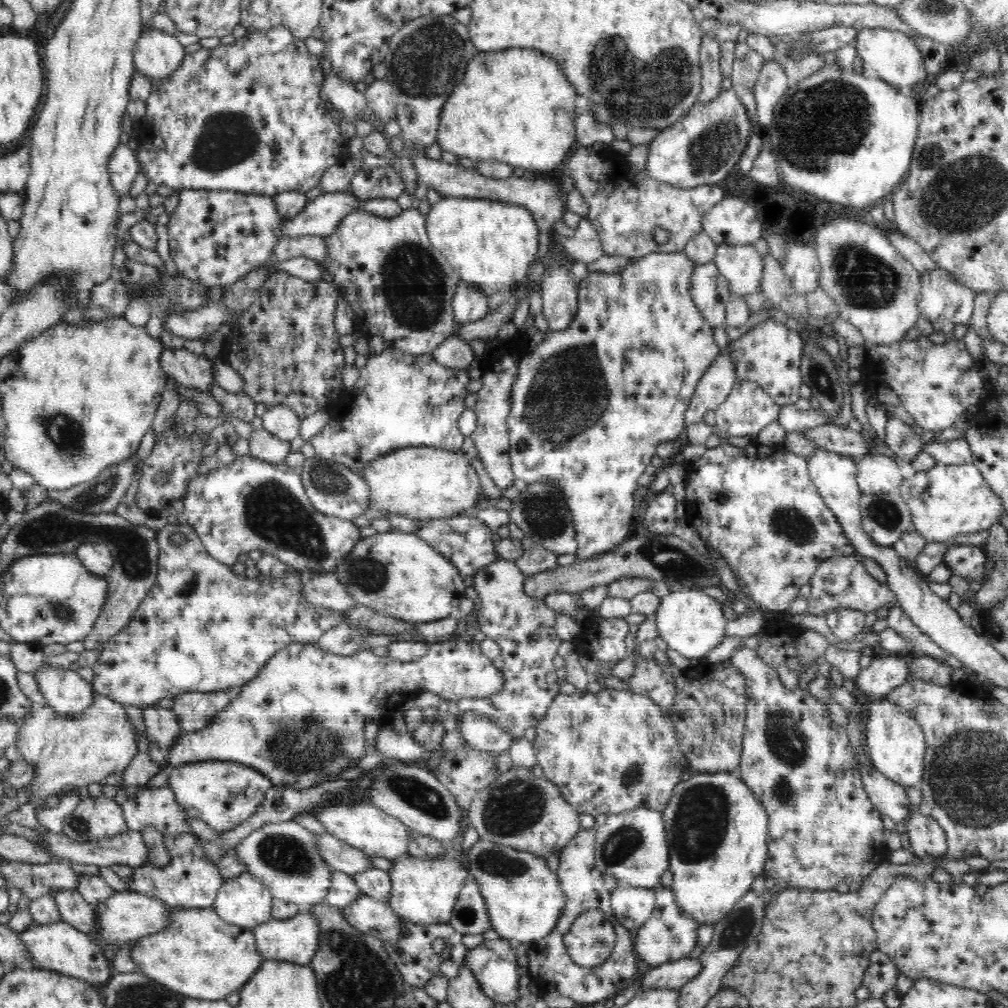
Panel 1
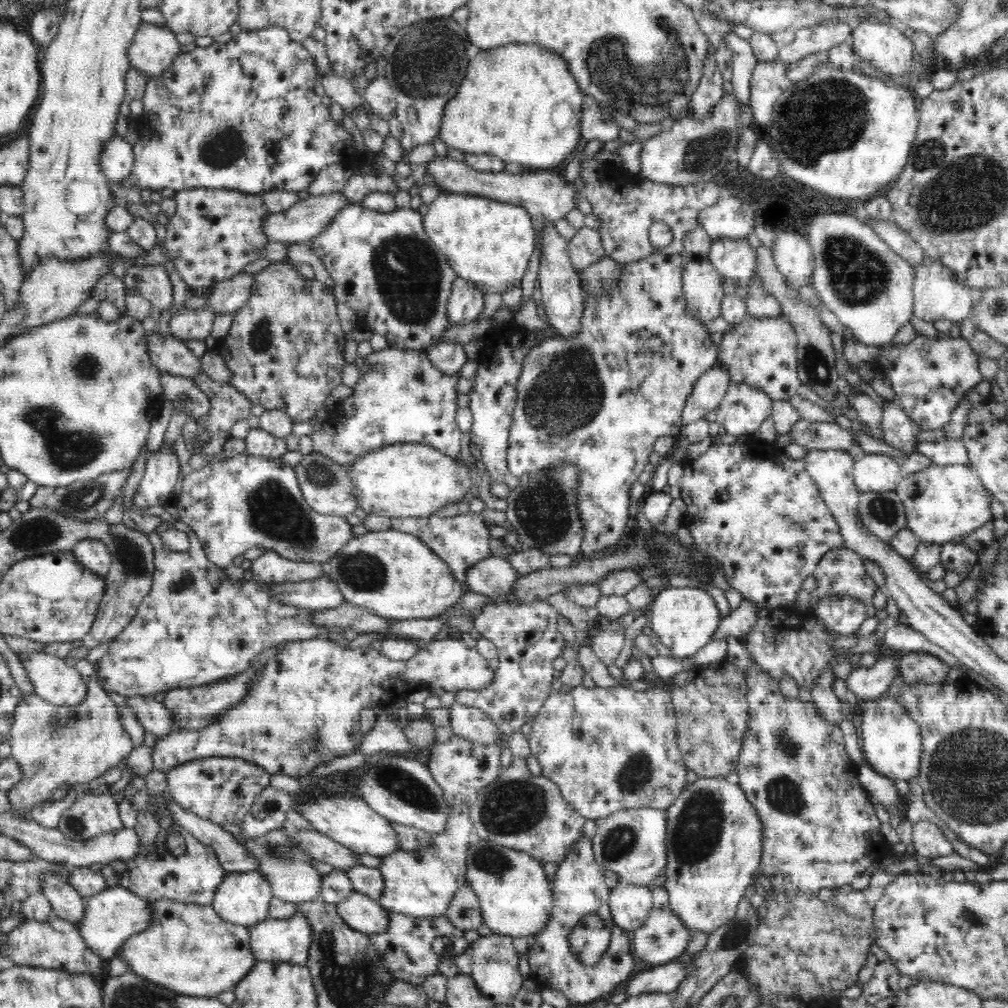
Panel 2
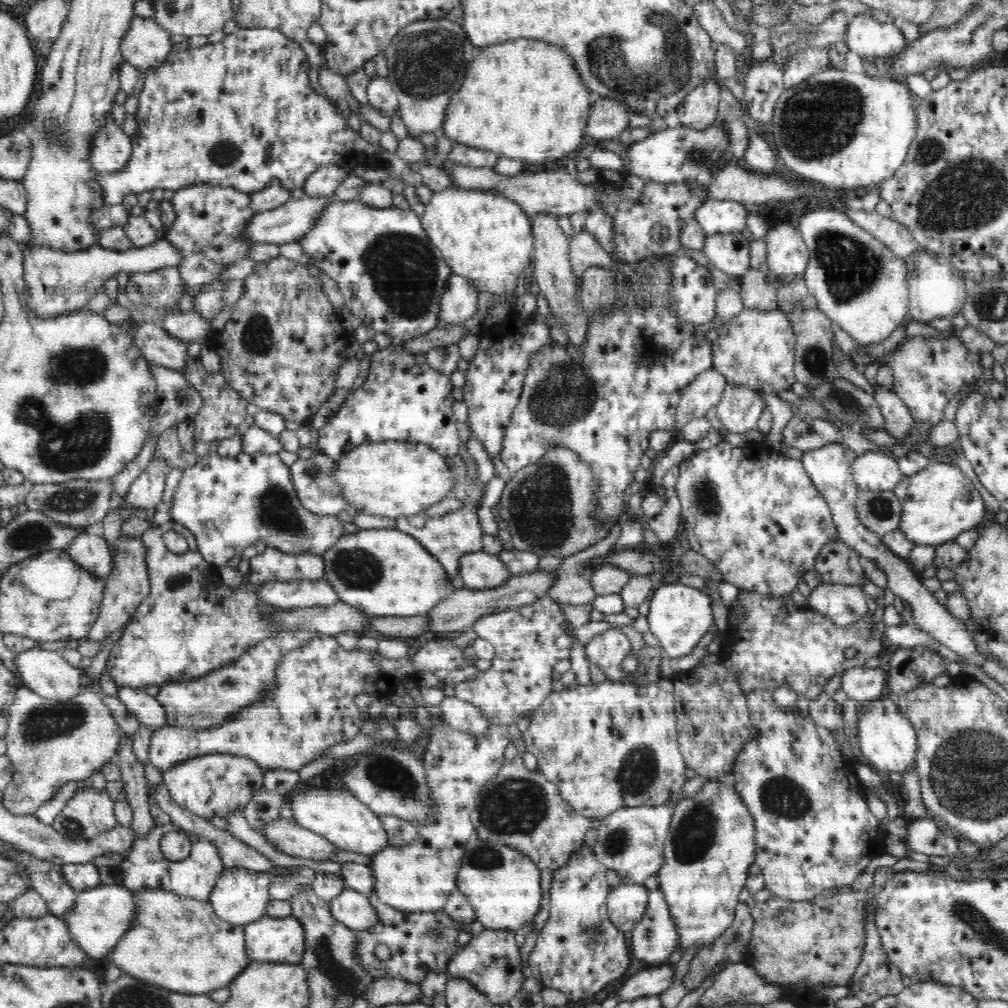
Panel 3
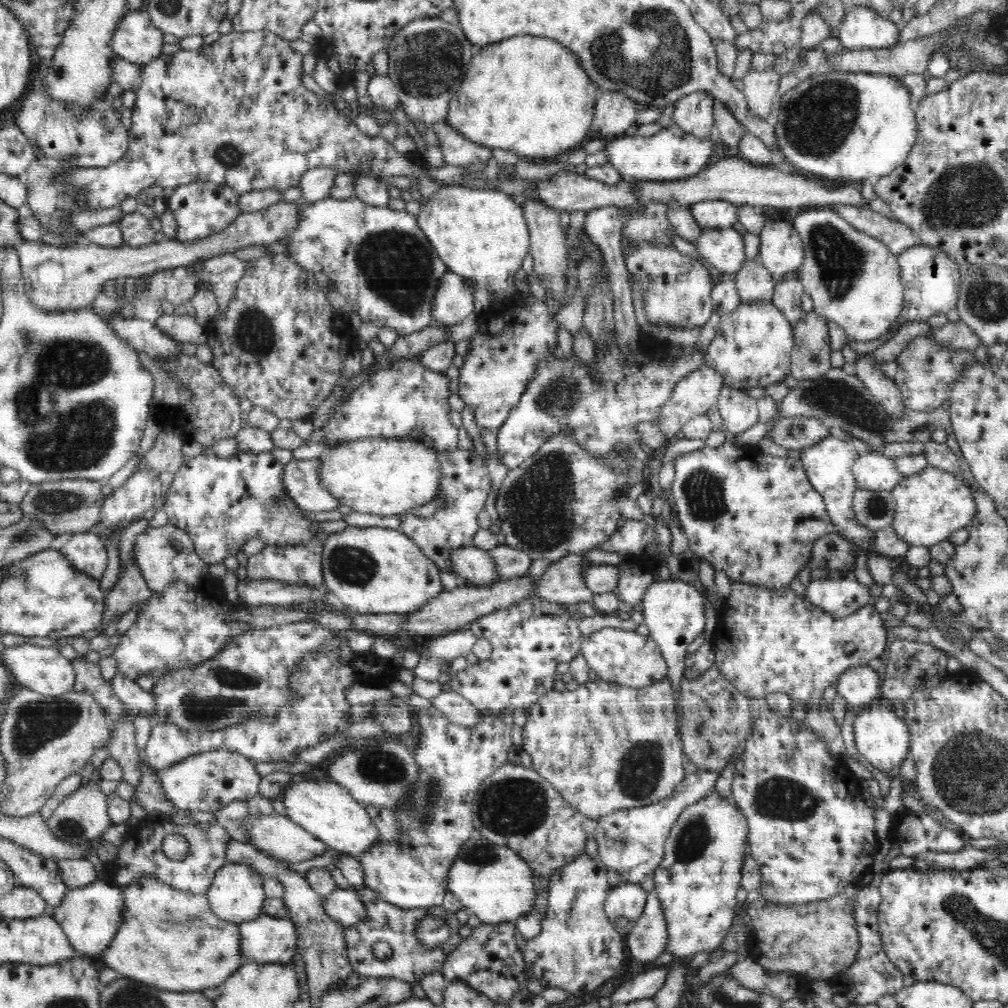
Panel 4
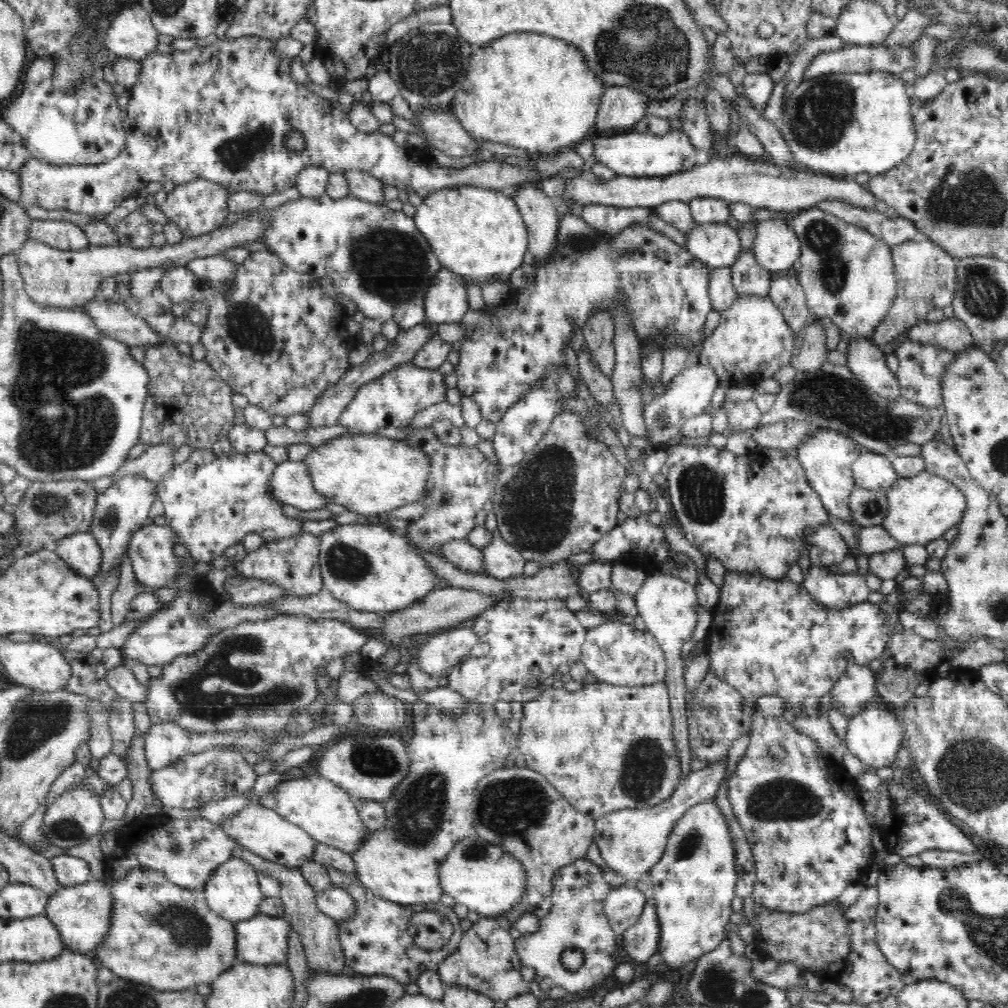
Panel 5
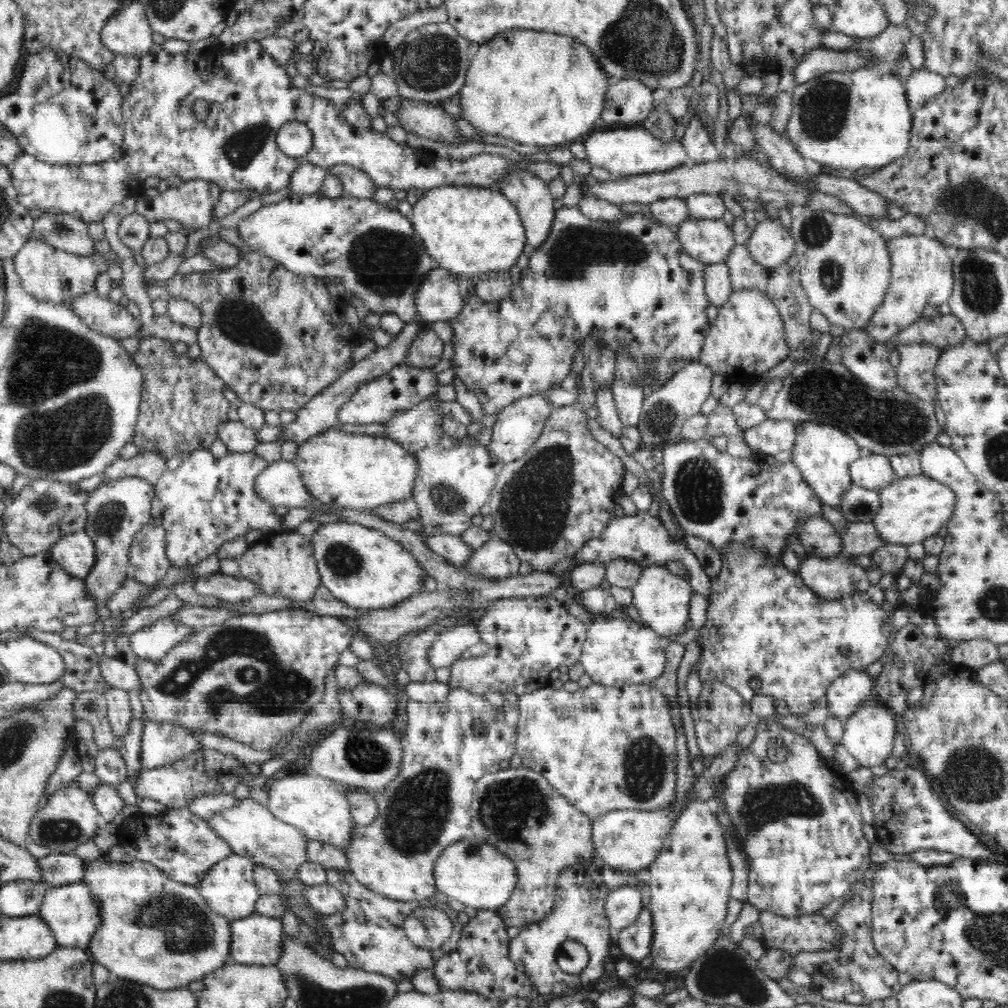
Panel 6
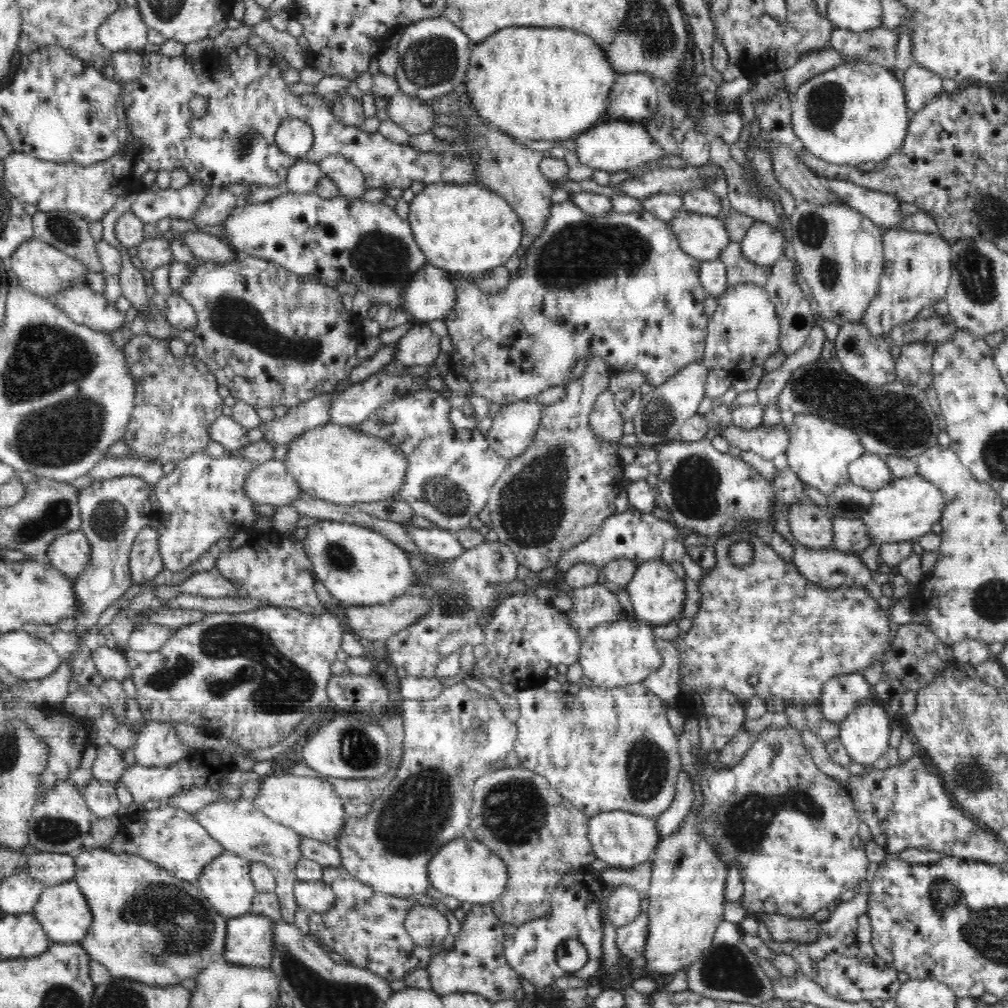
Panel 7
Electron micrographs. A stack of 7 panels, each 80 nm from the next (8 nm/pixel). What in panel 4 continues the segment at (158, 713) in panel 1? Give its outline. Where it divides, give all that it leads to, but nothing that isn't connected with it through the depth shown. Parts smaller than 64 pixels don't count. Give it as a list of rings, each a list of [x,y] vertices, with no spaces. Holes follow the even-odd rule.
[[[117,671],[111,680],[111,687],[133,716],[148,715],[151,718],[155,707],[154,697],[150,691],[141,688],[136,680],[124,677]]]

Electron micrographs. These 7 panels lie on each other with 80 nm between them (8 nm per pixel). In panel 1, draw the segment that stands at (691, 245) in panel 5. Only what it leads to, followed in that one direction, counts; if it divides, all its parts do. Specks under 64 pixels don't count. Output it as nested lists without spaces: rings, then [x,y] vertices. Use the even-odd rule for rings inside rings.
[[[720,244],[716,247],[712,261],[720,274],[728,279],[733,298],[760,291],[763,258],[754,244]]]

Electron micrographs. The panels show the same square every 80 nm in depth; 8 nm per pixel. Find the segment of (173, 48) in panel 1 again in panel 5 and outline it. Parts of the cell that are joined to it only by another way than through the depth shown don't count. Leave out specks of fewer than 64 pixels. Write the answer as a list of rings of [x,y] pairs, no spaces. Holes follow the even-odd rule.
[[[138,2],[120,9],[103,31],[102,43],[118,57],[141,62],[159,44],[160,33]]]

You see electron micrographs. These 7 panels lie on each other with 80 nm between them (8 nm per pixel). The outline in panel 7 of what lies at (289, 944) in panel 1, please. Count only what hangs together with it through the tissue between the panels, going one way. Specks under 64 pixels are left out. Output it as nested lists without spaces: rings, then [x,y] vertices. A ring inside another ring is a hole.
[[[254,913],[227,919],[223,956],[228,963],[267,968],[272,963],[273,922]]]

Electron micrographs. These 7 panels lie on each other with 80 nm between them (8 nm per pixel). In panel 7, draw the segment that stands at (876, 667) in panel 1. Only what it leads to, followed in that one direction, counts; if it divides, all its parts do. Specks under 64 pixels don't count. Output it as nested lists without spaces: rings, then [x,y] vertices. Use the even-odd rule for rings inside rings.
[[[852,672],[830,678],[823,684],[818,702],[824,720],[840,723],[857,706],[862,698],[872,698],[872,686],[860,672]]]

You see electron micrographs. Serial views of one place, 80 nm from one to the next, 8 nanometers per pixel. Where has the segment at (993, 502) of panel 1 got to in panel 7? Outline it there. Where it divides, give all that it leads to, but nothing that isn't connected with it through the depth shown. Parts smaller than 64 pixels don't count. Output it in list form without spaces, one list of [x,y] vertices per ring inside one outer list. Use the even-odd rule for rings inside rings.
[[[916,474],[912,477],[894,478],[892,482],[872,491],[872,506],[868,508],[868,512],[862,516],[861,520],[868,527],[872,543],[879,546],[892,542],[916,542],[918,537],[923,537],[924,534],[932,531],[932,526],[940,521],[946,506],[948,506],[948,499],[940,493],[940,488]]]

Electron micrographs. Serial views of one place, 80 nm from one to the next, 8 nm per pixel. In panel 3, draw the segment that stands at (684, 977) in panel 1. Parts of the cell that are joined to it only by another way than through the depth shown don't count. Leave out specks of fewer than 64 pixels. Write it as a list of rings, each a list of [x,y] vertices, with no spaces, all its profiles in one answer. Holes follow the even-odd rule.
[[[665,963],[633,975],[618,993],[621,1001],[632,1001],[644,996],[659,996],[674,982],[675,969],[671,964]]]

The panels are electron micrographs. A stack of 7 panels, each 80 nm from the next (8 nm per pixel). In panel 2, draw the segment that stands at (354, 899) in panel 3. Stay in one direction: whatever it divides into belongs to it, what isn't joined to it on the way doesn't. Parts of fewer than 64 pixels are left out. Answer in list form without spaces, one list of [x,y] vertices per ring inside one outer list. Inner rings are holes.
[[[352,891],[335,904],[344,922],[361,933],[381,933],[387,929],[387,909],[378,900],[358,891]]]

